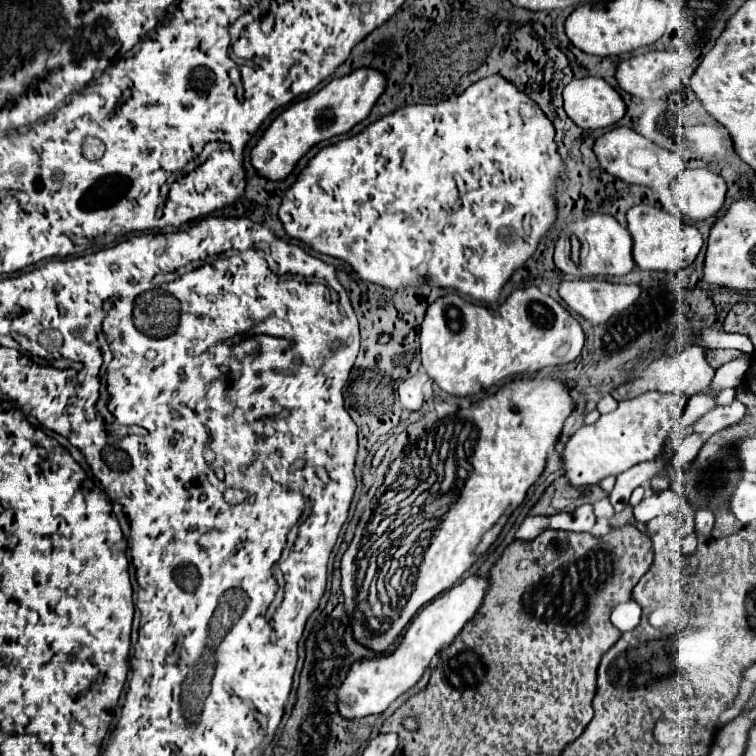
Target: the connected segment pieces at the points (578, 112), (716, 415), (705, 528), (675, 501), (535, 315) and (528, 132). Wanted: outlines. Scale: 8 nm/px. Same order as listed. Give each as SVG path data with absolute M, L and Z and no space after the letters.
M579 78L563 90L567 116L583 130L607 128L625 114L625 102L603 78Z
M733 400L727 406L713 406L713 410L709 410L705 416L701 416L693 426L691 432L697 432L701 436L711 436L735 422L739 422L745 416L745 406L737 400Z
M699 508L697 510L697 516L695 516L695 530L699 534L705 534L705 536L711 536L711 530L713 530L713 512L711 510L705 510L705 508Z
M663 490L657 494L645 496L637 506L633 506L633 516L637 522L649 522L655 516L677 512L679 502L681 502L681 496L677 492Z
M537 286L513 290L497 308L479 306L449 292L429 304L421 324L421 358L433 382L455 396L471 396L509 376L573 362L583 348L579 322Z
M489 76L479 80L477 84L471 84L455 100L445 100L435 106L433 104L403 106L393 114L373 122L361 134L353 138L345 138L335 146L321 148L319 154L313 160L309 160L307 168L301 172L297 182L287 190L283 204L279 208L279 218L283 222L285 232L291 238L303 240L305 244L309 244L313 250L321 254L349 262L361 280L381 284L389 290L399 290L399 286L429 282L431 286L439 286L439 288L451 286L475 300L495 302L509 276L517 268L521 268L525 260L537 250L541 236L557 220L557 204L553 200L553 188L561 180L561 168L563 168L563 160L557 154L555 128L547 120L547 116L541 114L541 108L537 108L535 102L523 92L519 92L511 82L503 80L501 76Z

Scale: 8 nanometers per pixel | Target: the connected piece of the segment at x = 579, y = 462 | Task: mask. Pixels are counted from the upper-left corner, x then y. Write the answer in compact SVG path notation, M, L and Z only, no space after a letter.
M645 392L637 398L619 402L615 412L601 416L591 426L581 426L569 438L565 450L561 452L561 470L565 480L575 488L593 486L599 484L603 478L617 476L639 462L657 460L665 450L665 440L673 422L679 420L685 406L687 396L663 392Z

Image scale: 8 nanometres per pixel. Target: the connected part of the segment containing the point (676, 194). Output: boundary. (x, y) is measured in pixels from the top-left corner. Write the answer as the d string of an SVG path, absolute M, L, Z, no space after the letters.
M707 168L683 170L669 188L683 220L705 220L715 216L727 192L725 180Z

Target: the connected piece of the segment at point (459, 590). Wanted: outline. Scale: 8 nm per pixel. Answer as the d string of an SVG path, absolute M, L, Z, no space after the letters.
M477 576L465 578L461 584L453 586L451 590L431 600L411 618L411 622L407 624L405 632L397 642L397 648L391 654L381 656L377 660L363 658L353 662L349 674L345 676L345 682L341 682L341 686L337 688L339 714L347 720L381 714L397 696L401 696L413 684L417 684L417 680L429 666L431 658L441 648L449 646L449 642L453 642L453 638L463 630L463 626L475 616L487 588L489 588L487 578L477 578Z

